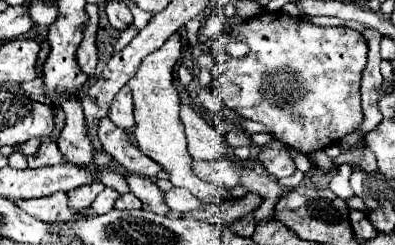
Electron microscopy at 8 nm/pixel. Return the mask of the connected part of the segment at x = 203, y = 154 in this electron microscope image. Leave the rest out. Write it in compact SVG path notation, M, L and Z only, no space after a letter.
M183 102L179 116L185 126L189 154L199 160L215 160L221 152L221 138L215 134L215 130L191 106Z

